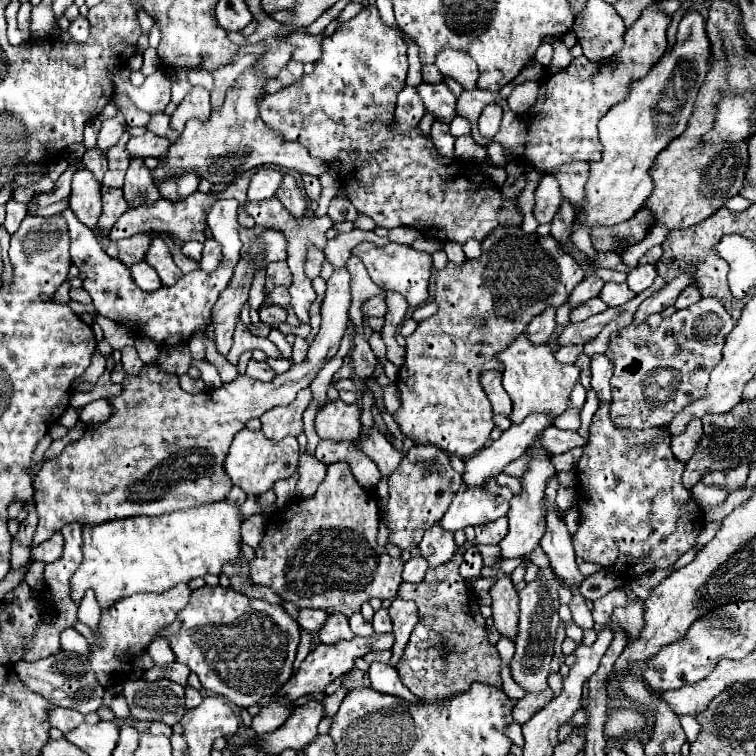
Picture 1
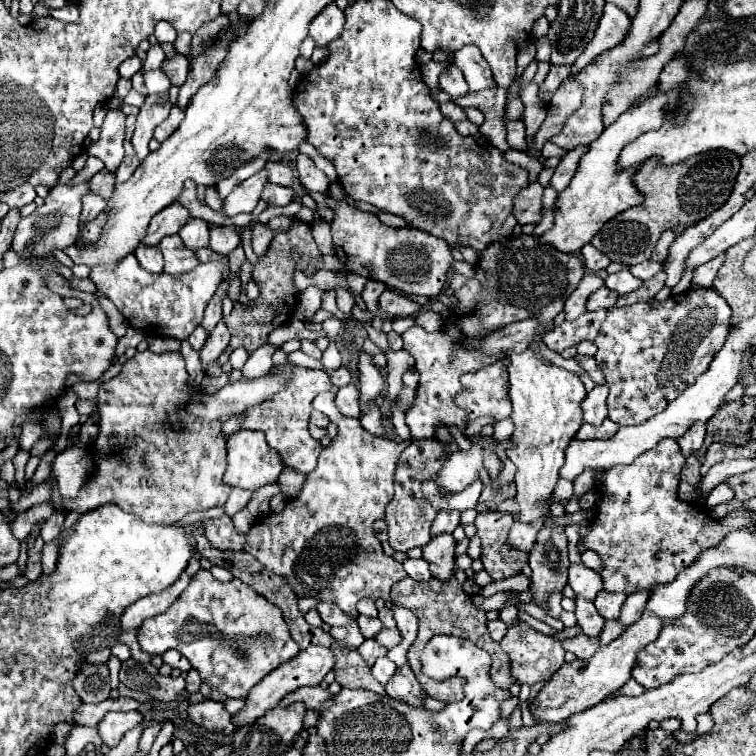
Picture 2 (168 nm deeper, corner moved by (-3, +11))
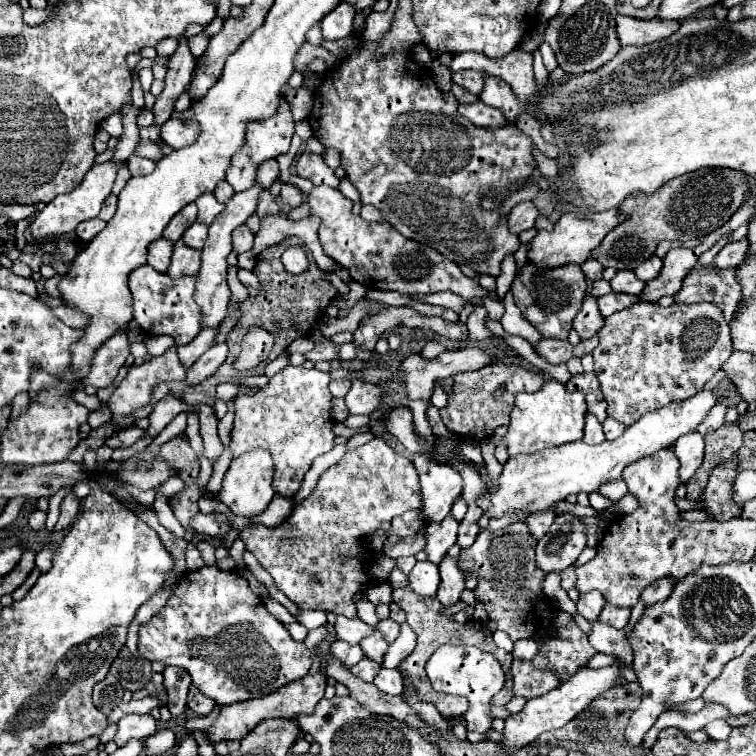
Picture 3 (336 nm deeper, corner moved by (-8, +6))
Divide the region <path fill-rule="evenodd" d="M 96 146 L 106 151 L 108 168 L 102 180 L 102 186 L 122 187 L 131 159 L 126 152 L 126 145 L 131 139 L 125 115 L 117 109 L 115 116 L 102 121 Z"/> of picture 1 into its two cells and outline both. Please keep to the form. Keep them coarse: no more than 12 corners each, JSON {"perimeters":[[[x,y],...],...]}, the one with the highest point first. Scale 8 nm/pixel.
{"perimeters":[[[125,115],[102,121],[96,146],[108,151],[117,144],[125,129]],[[125,129],[106,151],[108,168],[102,186],[122,187],[131,163]]]}

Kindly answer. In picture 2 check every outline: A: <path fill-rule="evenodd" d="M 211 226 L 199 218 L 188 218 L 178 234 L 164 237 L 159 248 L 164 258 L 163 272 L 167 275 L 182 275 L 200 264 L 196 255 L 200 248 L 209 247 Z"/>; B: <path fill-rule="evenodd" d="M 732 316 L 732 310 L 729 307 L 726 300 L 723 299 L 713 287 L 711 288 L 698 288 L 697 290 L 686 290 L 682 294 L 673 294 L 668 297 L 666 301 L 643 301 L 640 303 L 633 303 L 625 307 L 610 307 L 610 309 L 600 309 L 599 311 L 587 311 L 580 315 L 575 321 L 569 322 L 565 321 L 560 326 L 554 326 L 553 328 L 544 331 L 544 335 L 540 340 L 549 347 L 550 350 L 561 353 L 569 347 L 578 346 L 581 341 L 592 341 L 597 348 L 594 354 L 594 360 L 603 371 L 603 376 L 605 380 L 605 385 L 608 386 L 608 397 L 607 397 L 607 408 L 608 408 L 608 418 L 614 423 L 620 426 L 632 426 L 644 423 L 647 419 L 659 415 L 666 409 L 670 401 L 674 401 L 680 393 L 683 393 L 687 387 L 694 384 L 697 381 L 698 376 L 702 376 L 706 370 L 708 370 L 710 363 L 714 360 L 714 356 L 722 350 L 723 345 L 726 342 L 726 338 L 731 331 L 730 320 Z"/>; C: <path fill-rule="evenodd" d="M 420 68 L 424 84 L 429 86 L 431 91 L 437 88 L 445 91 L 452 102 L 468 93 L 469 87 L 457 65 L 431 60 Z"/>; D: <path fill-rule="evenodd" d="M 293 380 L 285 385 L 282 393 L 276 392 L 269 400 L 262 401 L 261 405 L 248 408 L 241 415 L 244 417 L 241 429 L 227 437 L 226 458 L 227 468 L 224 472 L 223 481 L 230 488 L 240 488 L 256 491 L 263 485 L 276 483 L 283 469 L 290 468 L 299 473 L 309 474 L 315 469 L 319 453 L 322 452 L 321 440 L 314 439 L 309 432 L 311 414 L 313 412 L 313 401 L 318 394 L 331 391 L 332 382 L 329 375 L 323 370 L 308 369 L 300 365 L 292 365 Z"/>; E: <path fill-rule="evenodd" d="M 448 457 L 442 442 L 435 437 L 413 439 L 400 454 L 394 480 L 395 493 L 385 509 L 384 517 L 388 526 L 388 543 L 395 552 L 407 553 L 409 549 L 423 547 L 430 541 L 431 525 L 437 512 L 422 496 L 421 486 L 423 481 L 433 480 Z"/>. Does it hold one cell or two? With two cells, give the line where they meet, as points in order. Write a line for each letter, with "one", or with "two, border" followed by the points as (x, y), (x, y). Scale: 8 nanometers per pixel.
A: two, border (177, 234), (185, 244), (195, 252)
B: two, border (607, 310), (600, 326), (593, 341)
C: two, border (450, 62), (439, 74), (439, 87)
D: two, border (242, 430), (259, 430), (267, 443), (277, 452), (285, 467)
E: one

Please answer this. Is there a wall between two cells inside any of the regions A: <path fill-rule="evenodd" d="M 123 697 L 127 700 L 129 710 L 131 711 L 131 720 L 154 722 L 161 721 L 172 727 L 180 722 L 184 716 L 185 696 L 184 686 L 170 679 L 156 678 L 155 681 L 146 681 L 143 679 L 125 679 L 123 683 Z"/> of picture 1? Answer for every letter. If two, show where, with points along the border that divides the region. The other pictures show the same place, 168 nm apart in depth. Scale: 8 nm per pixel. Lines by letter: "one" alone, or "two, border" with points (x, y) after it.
A: one

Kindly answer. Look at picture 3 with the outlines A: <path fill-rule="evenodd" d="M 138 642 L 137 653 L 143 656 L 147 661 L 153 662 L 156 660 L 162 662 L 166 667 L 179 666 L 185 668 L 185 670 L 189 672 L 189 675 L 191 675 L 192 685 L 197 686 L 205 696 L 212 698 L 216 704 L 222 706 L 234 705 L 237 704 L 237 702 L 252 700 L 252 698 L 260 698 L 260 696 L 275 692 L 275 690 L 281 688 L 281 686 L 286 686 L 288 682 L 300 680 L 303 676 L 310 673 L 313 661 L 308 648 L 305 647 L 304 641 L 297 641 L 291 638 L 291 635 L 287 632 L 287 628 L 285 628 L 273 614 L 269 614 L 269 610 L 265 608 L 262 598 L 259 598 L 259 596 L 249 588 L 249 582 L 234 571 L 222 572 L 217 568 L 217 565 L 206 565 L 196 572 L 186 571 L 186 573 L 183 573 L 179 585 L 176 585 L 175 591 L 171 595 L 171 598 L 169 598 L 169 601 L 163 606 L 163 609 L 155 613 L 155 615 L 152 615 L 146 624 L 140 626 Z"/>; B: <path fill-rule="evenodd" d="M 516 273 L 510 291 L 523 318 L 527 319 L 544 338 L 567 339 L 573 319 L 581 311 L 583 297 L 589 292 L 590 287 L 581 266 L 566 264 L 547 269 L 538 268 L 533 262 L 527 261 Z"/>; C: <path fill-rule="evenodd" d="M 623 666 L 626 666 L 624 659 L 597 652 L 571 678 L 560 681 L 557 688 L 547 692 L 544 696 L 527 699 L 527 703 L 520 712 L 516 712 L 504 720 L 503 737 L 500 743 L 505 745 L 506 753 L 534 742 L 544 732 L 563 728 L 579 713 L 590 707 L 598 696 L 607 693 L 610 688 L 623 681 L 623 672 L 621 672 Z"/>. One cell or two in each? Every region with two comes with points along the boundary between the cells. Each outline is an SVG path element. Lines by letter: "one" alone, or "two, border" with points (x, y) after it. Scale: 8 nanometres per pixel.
A: one
B: one
C: two, border (615, 657), (609, 665), (603, 667), (585, 666)

